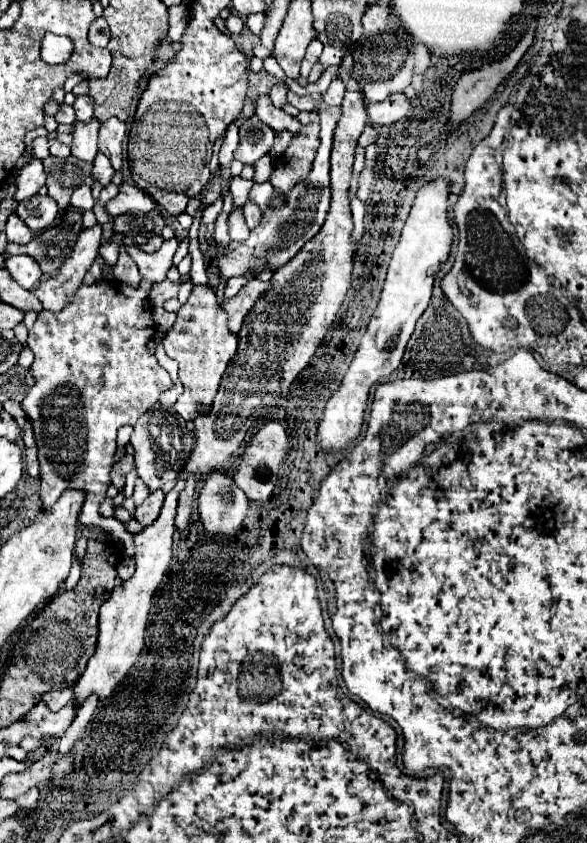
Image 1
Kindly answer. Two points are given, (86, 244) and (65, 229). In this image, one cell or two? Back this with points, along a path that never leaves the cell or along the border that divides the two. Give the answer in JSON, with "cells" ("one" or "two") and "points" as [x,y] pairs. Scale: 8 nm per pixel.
{"cells":"two","points":[[45,277],[54,276],[56,272],[59,272],[63,263],[71,256],[75,243],[84,229]]}

